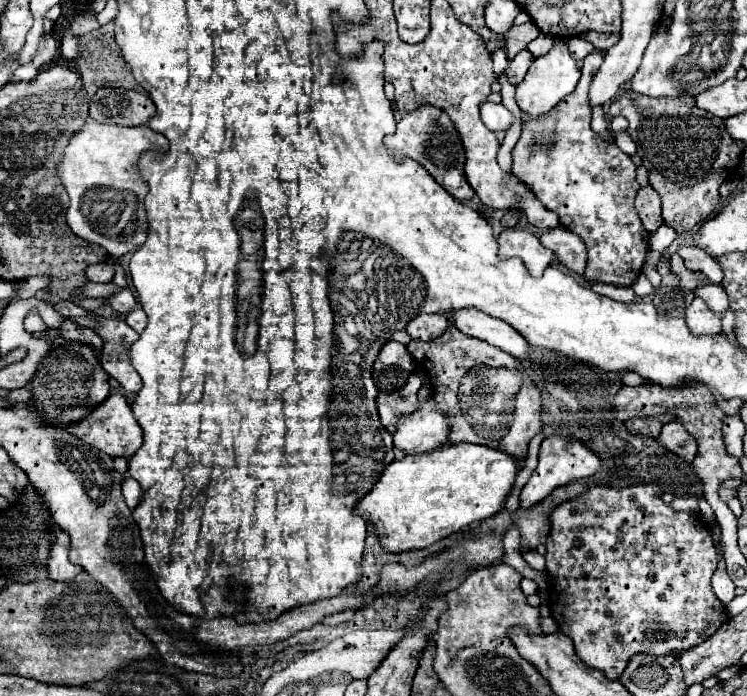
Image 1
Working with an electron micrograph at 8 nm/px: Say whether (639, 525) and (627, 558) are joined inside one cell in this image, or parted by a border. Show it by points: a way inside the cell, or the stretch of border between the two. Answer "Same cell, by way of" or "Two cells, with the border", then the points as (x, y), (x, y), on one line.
Same cell, by way of (627, 540)

